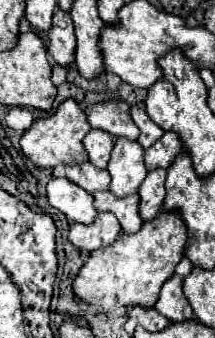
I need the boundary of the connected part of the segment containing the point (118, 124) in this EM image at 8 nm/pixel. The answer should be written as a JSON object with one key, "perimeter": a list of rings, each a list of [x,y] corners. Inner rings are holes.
{"perimeter":[[[105,100],[105,102],[93,104],[87,114],[87,120],[93,128],[105,130],[115,138],[125,136],[125,138],[137,140],[139,136],[137,124],[133,124],[133,118],[129,112],[129,104],[123,100]]]}

